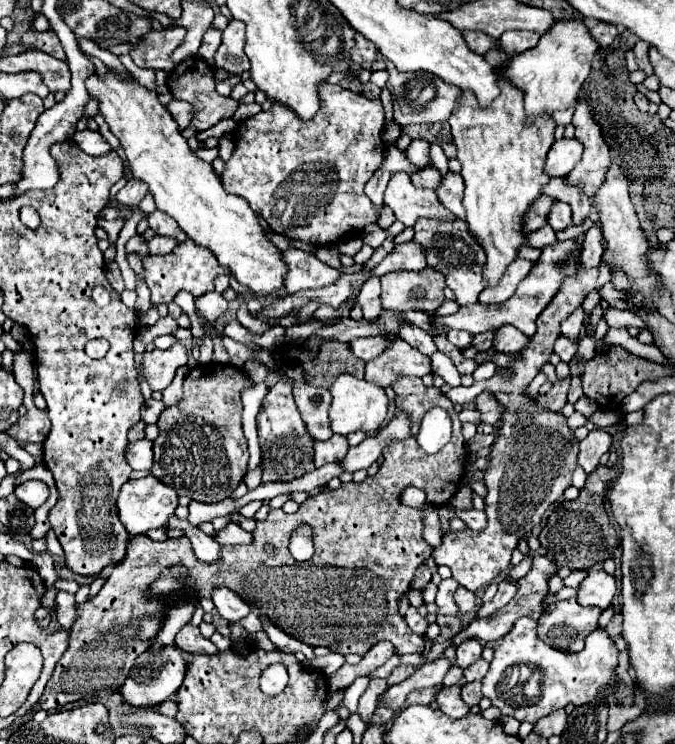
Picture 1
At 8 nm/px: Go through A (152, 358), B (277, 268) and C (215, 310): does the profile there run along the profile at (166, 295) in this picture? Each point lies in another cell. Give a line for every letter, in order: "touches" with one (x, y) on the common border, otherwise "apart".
A: apart
B: touches (211, 253)
C: touches (204, 293)

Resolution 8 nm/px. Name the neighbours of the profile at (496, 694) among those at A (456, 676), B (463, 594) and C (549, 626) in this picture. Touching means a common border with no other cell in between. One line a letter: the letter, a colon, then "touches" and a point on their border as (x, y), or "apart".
A: apart
B: apart
C: touches (559, 648)

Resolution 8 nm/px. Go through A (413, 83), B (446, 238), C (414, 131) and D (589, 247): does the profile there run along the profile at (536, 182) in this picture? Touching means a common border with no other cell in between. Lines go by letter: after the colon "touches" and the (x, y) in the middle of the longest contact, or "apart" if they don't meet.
A: touches (456, 106)
B: touches (485, 259)
C: touches (452, 138)
D: apart

